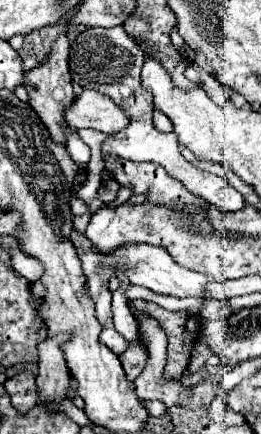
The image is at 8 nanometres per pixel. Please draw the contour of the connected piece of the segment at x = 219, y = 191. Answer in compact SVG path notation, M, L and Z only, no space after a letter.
M123 26L87 28L71 44L69 70L71 70L73 82L79 84L81 88L97 90L97 92L109 96L129 118L129 124L123 130L109 134L105 138L105 142L101 144L103 164L107 162L109 156L125 158L131 162L157 162L157 164L165 166L165 170L173 178L181 180L189 192L207 200L209 204L217 206L219 210L223 210L223 212L241 210L243 208L241 192L237 192L225 178L219 178L217 174L199 170L189 160L185 160L181 150L179 150L179 140L173 132L163 134L163 132L157 132L153 128L153 124L151 124L151 100L143 92L141 80L139 80L143 60L145 60L145 52L139 48L139 44L133 38L129 38L125 34Z

